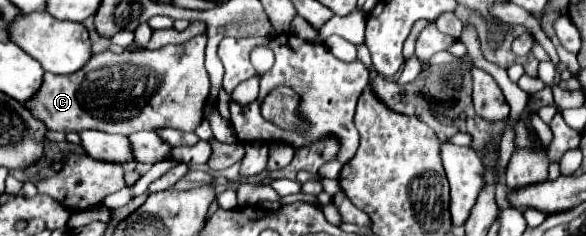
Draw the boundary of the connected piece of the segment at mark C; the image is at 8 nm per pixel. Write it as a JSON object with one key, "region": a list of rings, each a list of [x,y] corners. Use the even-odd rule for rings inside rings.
{"region":[[[200,34],[186,44],[168,44],[160,50],[122,52],[122,54],[104,50],[100,54],[94,54],[94,58],[86,64],[86,70],[80,70],[78,74],[68,74],[66,78],[62,78],[48,72],[42,90],[26,106],[34,112],[34,116],[46,122],[48,130],[60,130],[60,132],[100,130],[124,136],[140,130],[162,130],[162,128],[194,132],[204,120],[204,108],[210,90],[208,72],[204,68],[204,48],[206,48],[206,36]]]}

